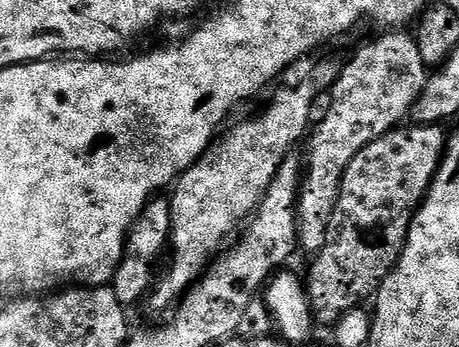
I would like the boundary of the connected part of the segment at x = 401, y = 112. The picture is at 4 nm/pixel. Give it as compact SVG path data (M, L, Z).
M388 30L382 34L362 45L352 61L341 67L340 76L330 89L332 105L324 121L317 128L315 125L311 133L312 157L306 160L298 201L298 244L308 254L320 252L328 241L328 228L346 166L350 166L358 150L393 128L401 127L407 121L404 119L413 115L418 98L428 84L430 66L422 58L415 35L406 30Z

